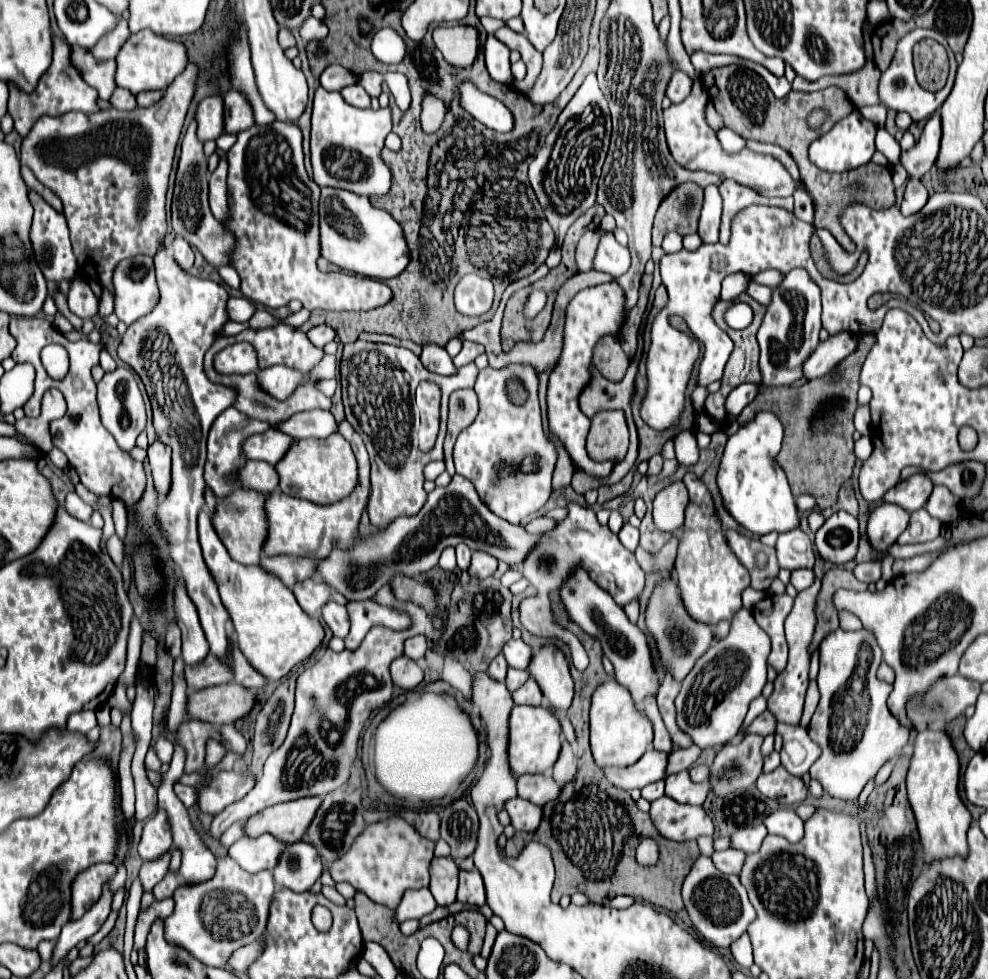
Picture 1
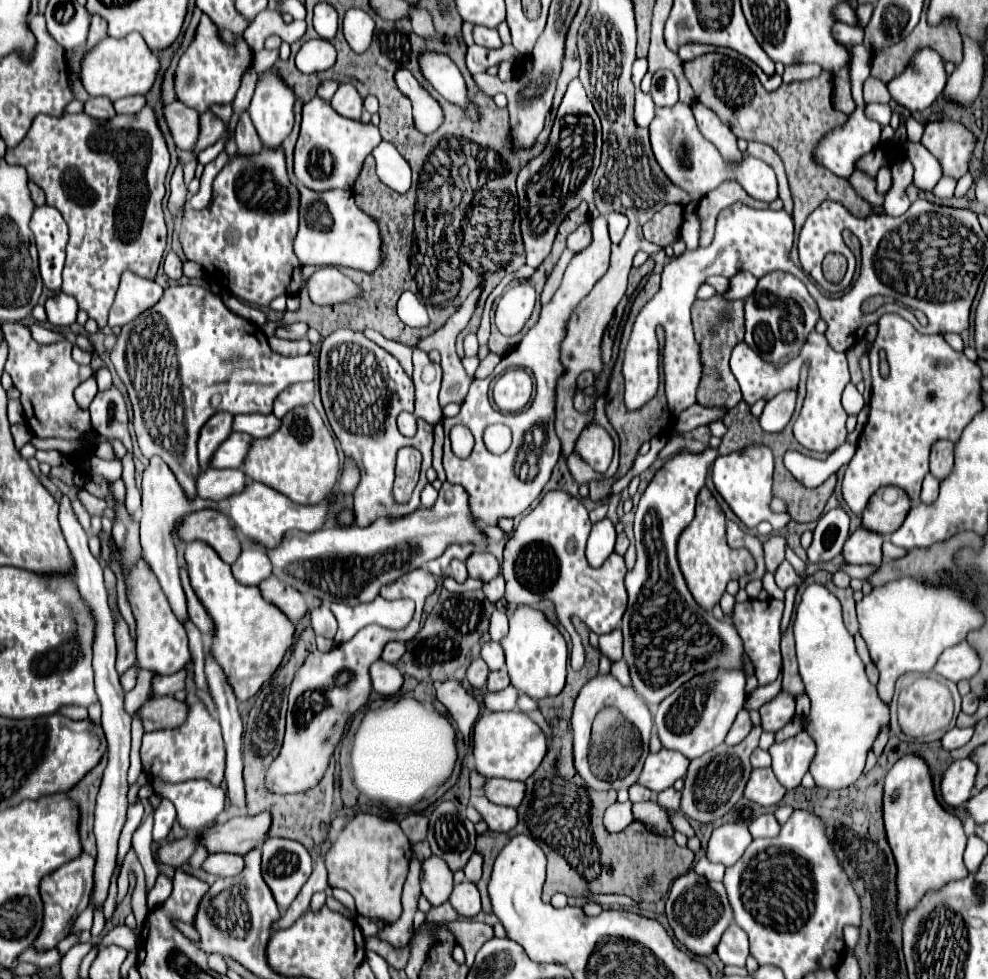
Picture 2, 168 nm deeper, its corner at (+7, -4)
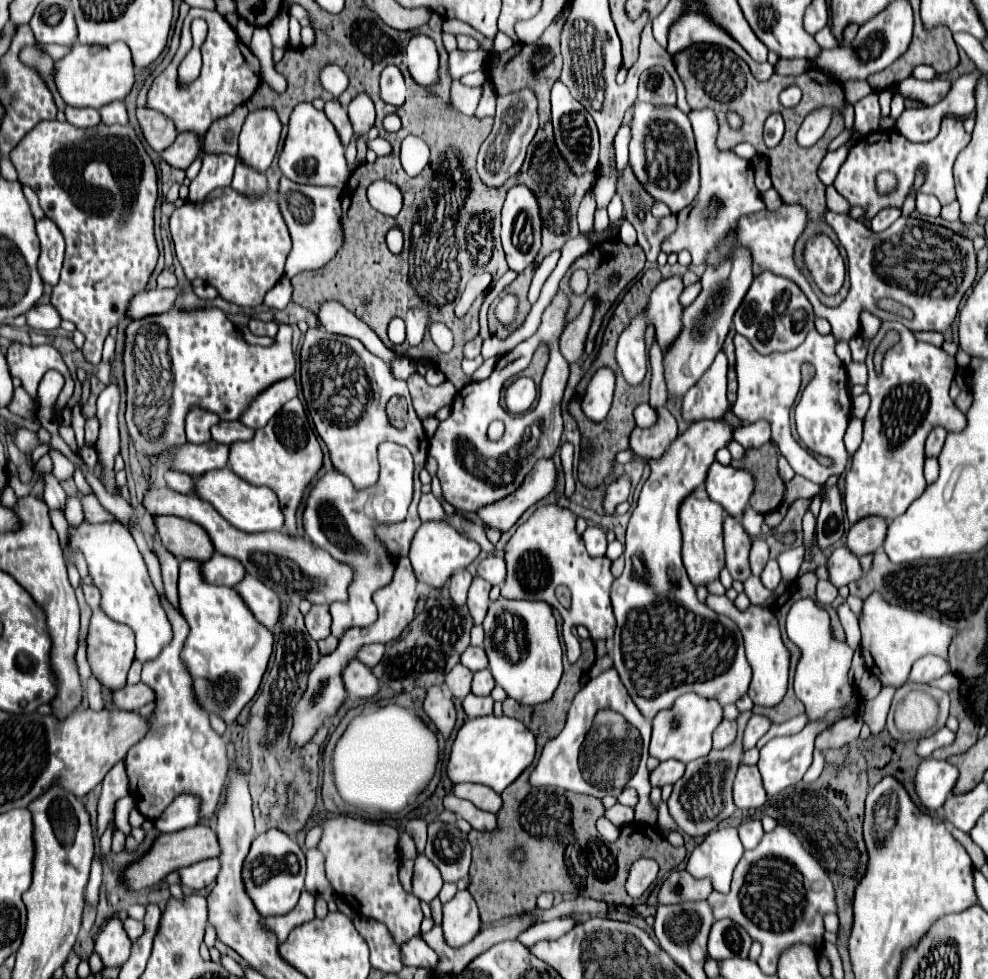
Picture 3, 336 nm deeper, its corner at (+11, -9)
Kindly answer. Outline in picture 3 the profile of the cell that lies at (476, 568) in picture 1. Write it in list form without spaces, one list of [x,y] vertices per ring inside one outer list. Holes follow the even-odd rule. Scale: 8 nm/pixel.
[[[488,555],[486,559],[482,559],[478,563],[476,575],[480,575],[482,579],[486,579],[492,585],[502,585],[504,577],[506,577],[506,567],[504,567],[502,555]]]

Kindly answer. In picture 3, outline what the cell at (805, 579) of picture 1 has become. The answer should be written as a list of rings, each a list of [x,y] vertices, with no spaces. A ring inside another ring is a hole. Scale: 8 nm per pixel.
[[[774,559],[768,561],[768,565],[766,565],[764,573],[760,575],[760,579],[762,579],[764,587],[768,587],[768,589],[776,589],[776,587],[780,585],[780,581],[782,581],[782,573],[780,573],[780,567],[778,567],[778,563],[776,563]]]

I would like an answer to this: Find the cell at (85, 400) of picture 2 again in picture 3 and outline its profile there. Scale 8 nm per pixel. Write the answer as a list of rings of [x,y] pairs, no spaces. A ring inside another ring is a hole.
[[[76,403],[76,405],[72,407],[72,423],[70,423],[70,427],[76,431],[78,447],[84,445],[84,423],[86,423],[86,419],[84,419],[84,415],[82,415],[82,405]]]

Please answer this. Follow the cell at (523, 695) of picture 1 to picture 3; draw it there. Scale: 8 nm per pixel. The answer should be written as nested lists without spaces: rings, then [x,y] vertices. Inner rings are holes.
[[[468,695],[464,701],[464,711],[468,717],[486,717],[486,715],[492,715],[494,713],[494,699],[488,695],[488,697],[478,697],[478,695]]]

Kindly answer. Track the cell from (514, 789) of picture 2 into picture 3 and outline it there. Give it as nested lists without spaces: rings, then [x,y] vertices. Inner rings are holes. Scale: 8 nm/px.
[[[460,783],[460,785],[454,785],[454,795],[460,797],[460,799],[468,799],[478,809],[484,809],[484,811],[490,811],[490,813],[498,813],[502,809],[502,797],[486,785]]]

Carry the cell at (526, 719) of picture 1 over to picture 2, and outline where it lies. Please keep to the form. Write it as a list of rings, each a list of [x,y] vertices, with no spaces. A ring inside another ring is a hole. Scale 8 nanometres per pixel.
[[[490,712],[482,714],[472,730],[472,768],[484,778],[504,778],[524,782],[534,774],[546,754],[546,736],[526,714]]]

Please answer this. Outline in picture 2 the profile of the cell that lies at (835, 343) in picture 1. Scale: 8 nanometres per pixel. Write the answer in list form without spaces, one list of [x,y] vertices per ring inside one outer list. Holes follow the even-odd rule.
[[[788,390],[782,392],[778,396],[774,396],[766,406],[764,412],[760,414],[760,428],[764,428],[764,432],[780,432],[784,430],[784,426],[788,424],[792,412],[796,406],[796,392]]]

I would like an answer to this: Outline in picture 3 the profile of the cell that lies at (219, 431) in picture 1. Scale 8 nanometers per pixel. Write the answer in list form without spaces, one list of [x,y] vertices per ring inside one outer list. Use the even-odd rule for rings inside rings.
[[[192,409],[188,413],[186,419],[186,437],[190,443],[200,445],[200,443],[208,443],[210,437],[210,429],[220,421],[218,415],[212,415],[210,411],[200,411],[200,409]]]

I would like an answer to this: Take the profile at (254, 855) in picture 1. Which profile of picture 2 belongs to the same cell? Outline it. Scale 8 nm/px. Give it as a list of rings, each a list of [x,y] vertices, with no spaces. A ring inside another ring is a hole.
[[[210,854],[202,864],[202,870],[214,876],[236,876],[242,868],[244,860],[238,854]]]

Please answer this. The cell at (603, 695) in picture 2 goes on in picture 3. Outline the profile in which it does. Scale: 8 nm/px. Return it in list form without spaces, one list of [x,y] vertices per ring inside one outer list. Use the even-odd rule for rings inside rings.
[[[614,669],[610,671],[604,671],[602,675],[590,679],[574,697],[572,705],[570,705],[570,711],[568,711],[568,719],[566,719],[566,727],[562,729],[562,733],[556,737],[556,739],[550,739],[546,745],[544,745],[544,751],[540,755],[540,761],[536,765],[536,769],[532,771],[530,775],[530,783],[534,787],[560,787],[560,789],[566,789],[566,791],[574,791],[574,793],[586,793],[586,795],[594,795],[594,797],[604,797],[608,795],[608,791],[598,791],[594,789],[592,785],[588,785],[584,781],[584,777],[580,775],[580,767],[578,767],[578,751],[580,751],[580,745],[584,741],[584,735],[588,733],[588,727],[592,725],[592,719],[594,719],[594,713],[602,707],[610,707],[614,711],[618,711],[620,715],[624,715],[624,719],[634,725],[642,739],[644,739],[644,745],[642,745],[642,751],[648,747],[651,738],[652,725],[651,721],[644,719],[644,715],[638,711],[638,707],[632,703],[628,691],[624,691],[624,685],[620,683],[620,677],[616,675]]]

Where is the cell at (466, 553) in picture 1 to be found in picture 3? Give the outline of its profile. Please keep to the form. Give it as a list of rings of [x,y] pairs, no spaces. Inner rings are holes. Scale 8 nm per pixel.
[[[462,569],[450,577],[450,597],[454,603],[460,603],[460,605],[466,603],[470,583],[472,583],[472,575],[466,569]]]

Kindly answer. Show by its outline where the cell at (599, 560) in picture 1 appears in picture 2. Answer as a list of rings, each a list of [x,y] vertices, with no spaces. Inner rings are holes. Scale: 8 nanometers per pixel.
[[[562,490],[546,492],[540,504],[528,516],[524,516],[514,532],[508,536],[502,562],[502,576],[506,580],[504,598],[508,602],[528,606],[536,606],[544,598],[554,602],[558,618],[566,626],[574,644],[570,652],[570,664],[574,670],[582,668],[584,654],[582,640],[574,630],[570,618],[578,614],[592,632],[608,634],[618,628],[628,602],[628,594],[624,588],[624,576],[628,570],[622,556],[610,554],[600,568],[592,568],[588,564],[584,550],[590,528],[592,522],[588,518],[588,510],[578,498]]]

